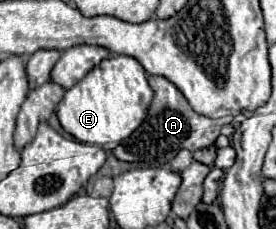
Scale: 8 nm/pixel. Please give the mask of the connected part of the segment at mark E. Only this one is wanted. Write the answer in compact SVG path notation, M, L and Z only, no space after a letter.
M113 56L93 68L81 82L69 88L59 102L59 122L79 142L87 144L109 144L123 142L129 138L145 120L147 108L153 100L153 90L147 82L145 68L131 56Z

